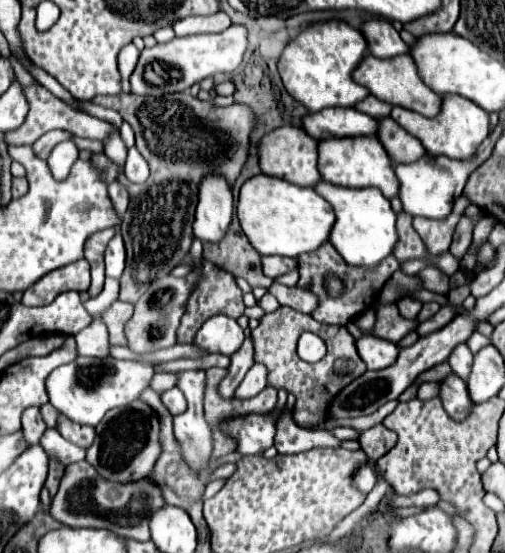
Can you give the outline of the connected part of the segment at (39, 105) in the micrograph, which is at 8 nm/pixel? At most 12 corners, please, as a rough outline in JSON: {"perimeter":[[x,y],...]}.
{"perimeter":[[41,85],[25,87],[29,115],[11,145],[31,145],[51,129],[105,139],[109,123],[71,109]]}

